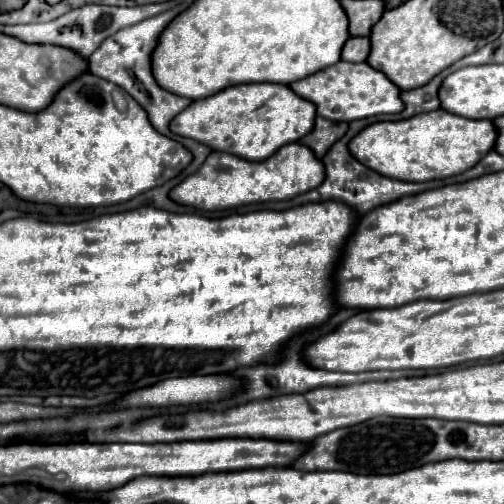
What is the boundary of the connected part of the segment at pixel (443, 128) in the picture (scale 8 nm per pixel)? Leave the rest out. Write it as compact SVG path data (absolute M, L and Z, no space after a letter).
M433 110L397 122L375 122L363 128L351 142L349 152L363 166L403 182L427 182L461 174L473 168L493 150L497 130L491 120L469 120L445 110Z

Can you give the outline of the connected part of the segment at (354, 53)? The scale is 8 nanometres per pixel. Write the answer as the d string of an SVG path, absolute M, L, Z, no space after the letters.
M349 38L343 46L341 58L347 62L365 62L369 56L371 44L369 38Z

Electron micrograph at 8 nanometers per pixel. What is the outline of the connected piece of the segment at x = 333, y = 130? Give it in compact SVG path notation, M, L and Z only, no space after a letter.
M317 116L313 130L307 136L303 136L299 144L311 148L313 154L321 158L323 152L327 152L327 148L331 148L331 144L335 144L335 140L339 140L345 134L345 130L347 130L345 122L335 124L331 120L323 120L321 116Z

